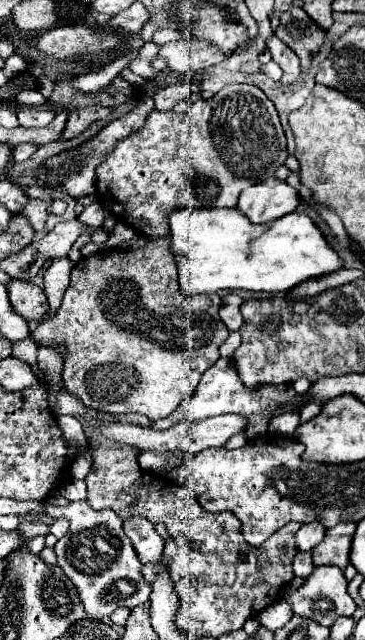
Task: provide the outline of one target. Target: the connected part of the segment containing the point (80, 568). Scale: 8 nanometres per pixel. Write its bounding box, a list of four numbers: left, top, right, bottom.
[44,501,150,619]

